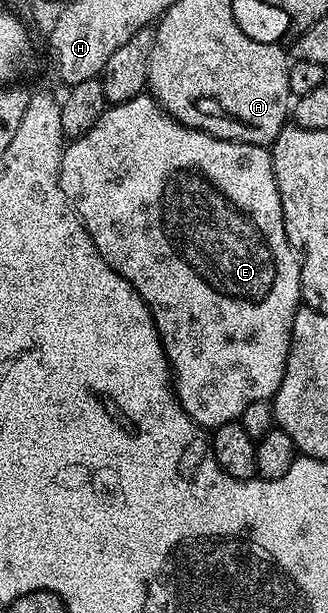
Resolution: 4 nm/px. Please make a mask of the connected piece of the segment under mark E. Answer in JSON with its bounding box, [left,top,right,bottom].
[60,94,302,430]

